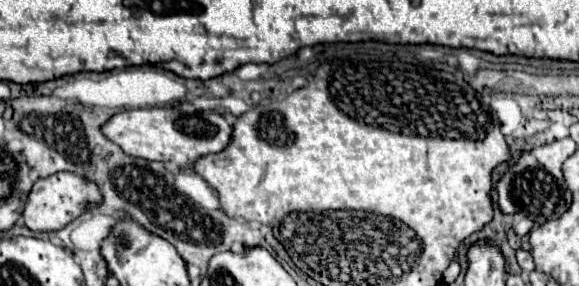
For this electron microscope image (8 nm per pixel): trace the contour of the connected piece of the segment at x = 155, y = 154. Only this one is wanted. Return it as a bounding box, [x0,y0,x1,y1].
[104,107,232,167]

